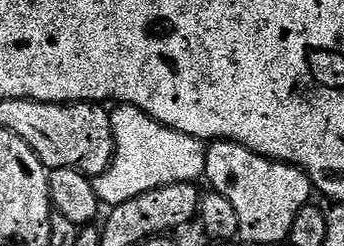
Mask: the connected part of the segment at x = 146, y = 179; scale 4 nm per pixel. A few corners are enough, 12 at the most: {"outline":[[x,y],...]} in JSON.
{"outline":[[129,103],[110,114],[116,146],[92,179],[113,208],[204,179],[205,140]]}

